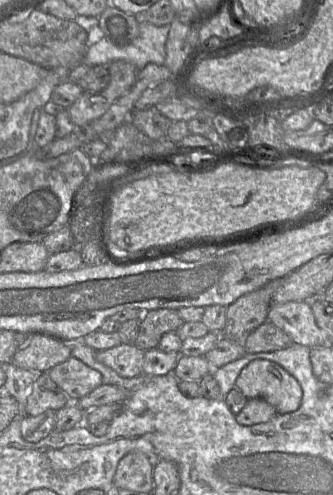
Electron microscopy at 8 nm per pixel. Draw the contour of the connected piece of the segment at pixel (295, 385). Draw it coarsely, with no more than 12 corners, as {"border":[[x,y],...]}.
{"border":[[255,359],[235,388],[278,414],[296,411],[303,390],[277,363]]}

